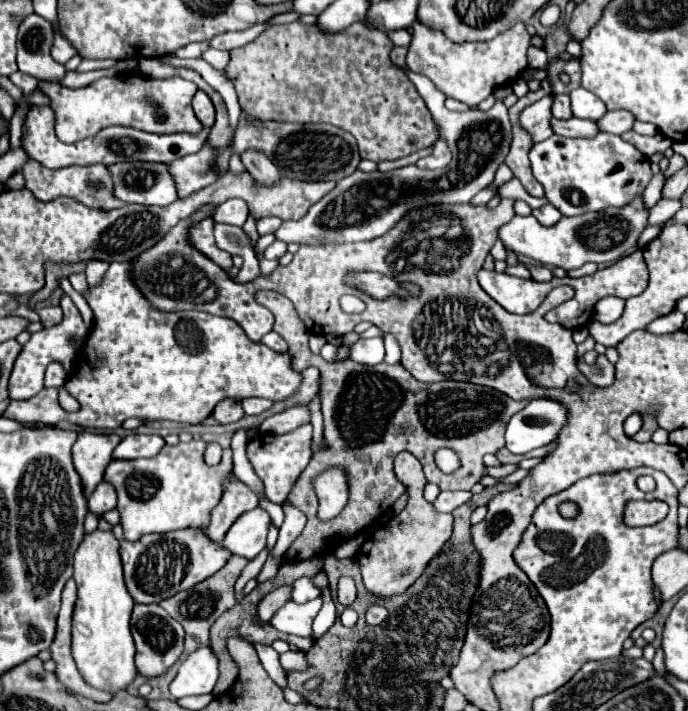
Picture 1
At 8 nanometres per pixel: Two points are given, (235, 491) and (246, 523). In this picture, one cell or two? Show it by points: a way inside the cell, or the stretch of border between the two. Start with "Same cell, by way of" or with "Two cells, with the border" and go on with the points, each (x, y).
Two cells, with the border (220, 544), (224, 540), (228, 529), (234, 524), (234, 521), (242, 513), (251, 511), (258, 506)

